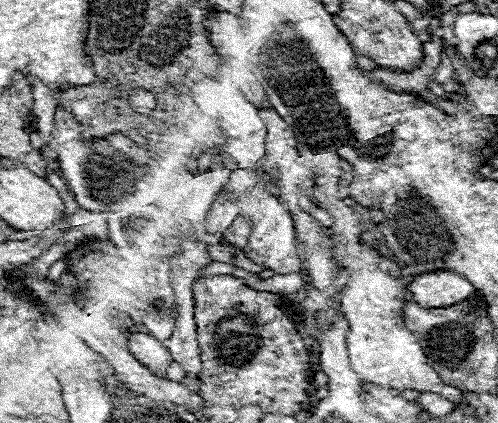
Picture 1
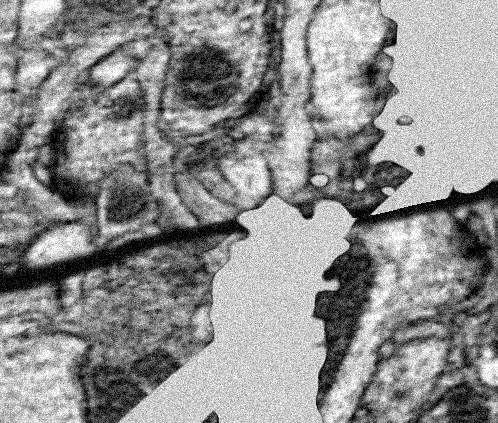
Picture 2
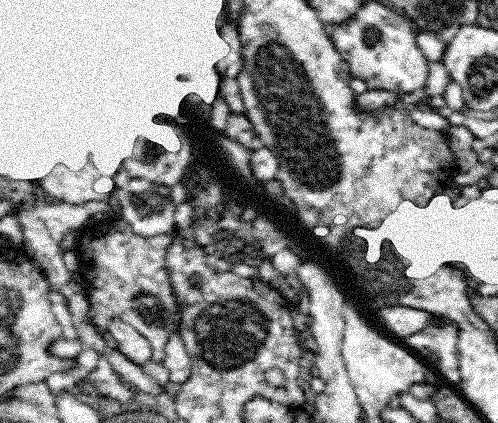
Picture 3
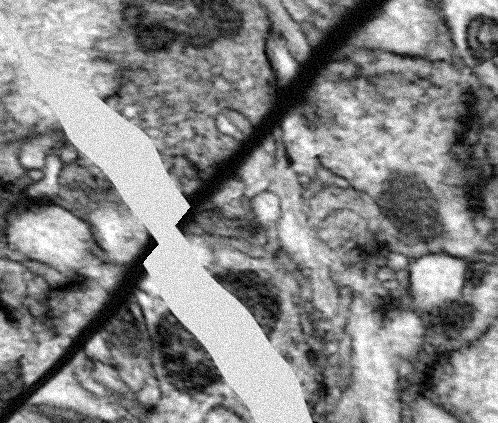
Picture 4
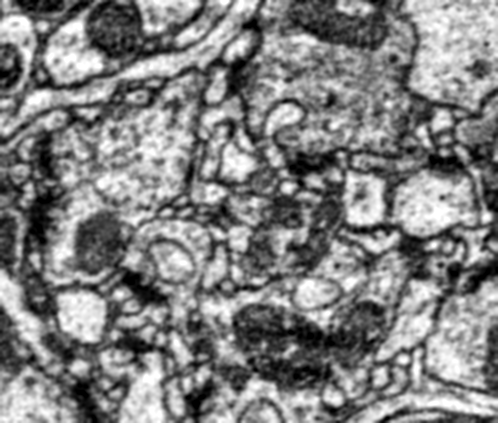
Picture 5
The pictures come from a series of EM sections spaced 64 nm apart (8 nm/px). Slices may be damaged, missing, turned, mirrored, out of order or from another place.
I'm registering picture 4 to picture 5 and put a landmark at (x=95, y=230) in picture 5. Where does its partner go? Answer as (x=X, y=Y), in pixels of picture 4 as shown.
(x=414, y=197)

